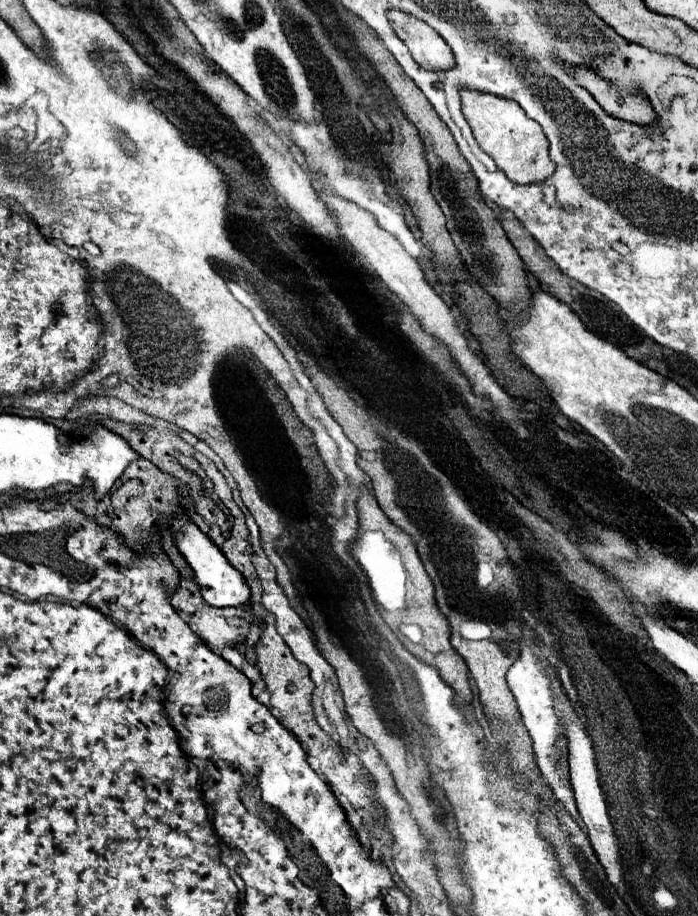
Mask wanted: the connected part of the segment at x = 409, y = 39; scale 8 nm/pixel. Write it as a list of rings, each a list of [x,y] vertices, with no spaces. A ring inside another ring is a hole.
[[[390,12],[390,22],[394,32],[402,38],[402,42],[408,46],[414,60],[434,72],[448,72],[454,68],[454,54],[450,46],[440,38],[436,30],[426,26],[426,22],[418,18],[410,18],[402,12]]]

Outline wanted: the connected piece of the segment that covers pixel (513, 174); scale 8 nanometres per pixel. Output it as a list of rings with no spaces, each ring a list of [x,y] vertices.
[[[464,90],[462,92],[462,112],[474,132],[480,148],[490,154],[496,166],[516,184],[532,184],[542,182],[554,174],[556,164],[548,156],[548,140],[538,126],[538,122],[530,120],[526,112],[514,102],[504,98],[494,98],[490,94]]]

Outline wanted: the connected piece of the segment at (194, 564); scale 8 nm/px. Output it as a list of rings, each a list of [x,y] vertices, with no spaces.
[[[174,520],[172,532],[174,532],[174,540],[176,540],[178,550],[182,552],[182,556],[186,558],[186,562],[194,570],[196,582],[202,586],[202,594],[204,594],[206,602],[210,602],[212,606],[218,606],[218,608],[228,608],[228,606],[246,608],[246,606],[250,606],[250,586],[248,586],[246,578],[242,574],[238,574],[238,570],[222,554],[222,550],[206,534],[202,534],[200,528],[196,528],[196,524],[192,524],[188,520]]]

